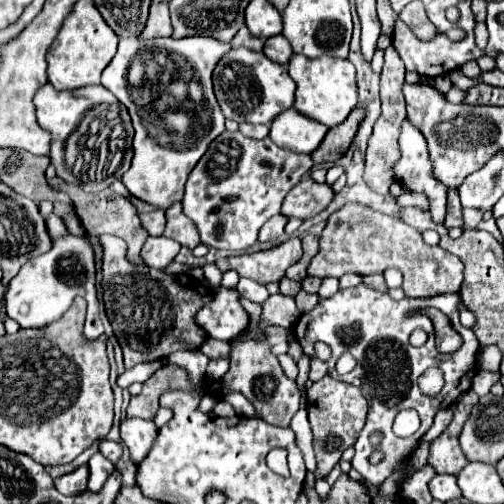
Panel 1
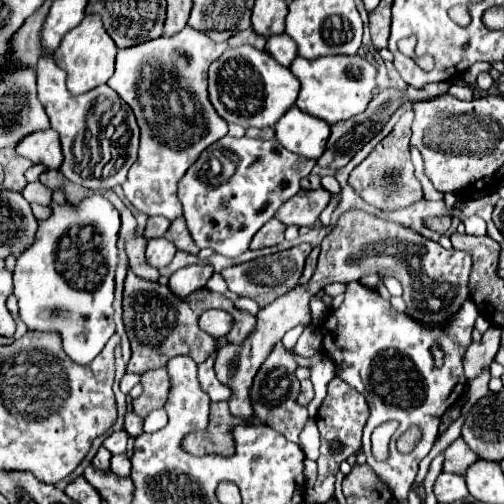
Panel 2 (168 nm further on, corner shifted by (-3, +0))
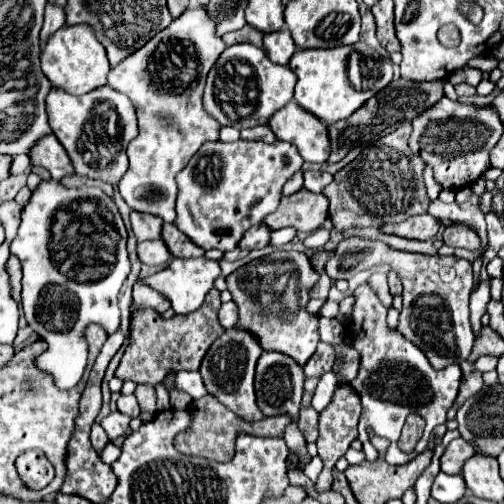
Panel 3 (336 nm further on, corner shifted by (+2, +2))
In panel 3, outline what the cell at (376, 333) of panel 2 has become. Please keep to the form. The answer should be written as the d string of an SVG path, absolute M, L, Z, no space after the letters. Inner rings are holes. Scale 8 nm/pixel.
M368 283L360 285L354 291L356 303L352 307L352 317L348 329L354 337L354 349L360 353L360 369L358 377L350 381L356 393L362 399L362 417L360 417L360 441L364 445L364 453L368 461L378 457L378 451L370 443L368 431L374 431L378 437L390 439L390 449L386 453L386 463L404 465L412 461L418 453L422 453L428 445L430 433L436 425L446 421L446 411L454 403L458 395L458 385L462 379L460 365L448 365L442 371L434 371L426 359L426 355L408 341L398 329L390 329L386 323L386 307L380 303L378 295L370 289ZM410 413L420 415L426 421L426 441L418 441L414 453L402 453L396 445L400 437L400 429Z

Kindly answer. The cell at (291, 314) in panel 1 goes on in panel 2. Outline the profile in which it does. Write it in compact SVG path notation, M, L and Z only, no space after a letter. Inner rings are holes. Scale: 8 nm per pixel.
M133 271L127 273L125 291L123 291L123 321L125 321L125 329L127 329L127 335L131 341L131 351L133 351L133 355L127 363L127 373L143 375L145 371L165 367L167 361L177 355L187 355L197 365L207 361L209 355L217 347L217 339L207 335L205 331L201 331L197 325L201 313L207 309L223 309L223 311L229 311L229 315L233 315L233 327L231 327L231 333L227 335L227 341L231 341L231 343L239 343L255 327L255 317L249 313L237 311L233 301L223 297L221 293L213 293L209 289L199 289L199 291L191 293L185 301L181 301L179 297L175 297L171 293L171 303L167 297L169 297L169 287L139 279Z

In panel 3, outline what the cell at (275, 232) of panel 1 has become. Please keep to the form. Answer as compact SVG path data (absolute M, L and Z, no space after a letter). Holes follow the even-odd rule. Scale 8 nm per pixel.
M254 225L252 229L248 229L244 233L244 237L240 239L240 249L262 249L266 245L270 245L270 235L272 235L272 229L268 225Z

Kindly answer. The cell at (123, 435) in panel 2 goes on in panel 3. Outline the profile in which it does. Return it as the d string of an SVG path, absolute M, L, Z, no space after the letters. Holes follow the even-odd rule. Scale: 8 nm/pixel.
M114 411L114 413L110 413L100 425L102 425L102 429L106 431L108 439L110 439L110 441L116 441L118 437L124 437L124 435L130 431L128 423L130 423L130 417L124 417L120 411Z

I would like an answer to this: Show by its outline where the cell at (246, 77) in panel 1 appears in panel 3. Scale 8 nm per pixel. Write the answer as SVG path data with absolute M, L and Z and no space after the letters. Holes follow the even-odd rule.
M252 43L230 45L222 51L216 65L210 69L204 85L204 109L220 125L236 129L266 125L270 117L284 107L294 95L296 75L286 65L272 63L264 49Z

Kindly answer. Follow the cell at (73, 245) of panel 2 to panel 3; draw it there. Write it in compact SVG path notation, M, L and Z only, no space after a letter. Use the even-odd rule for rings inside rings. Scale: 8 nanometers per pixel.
M42 181L32 193L30 203L22 209L22 223L16 239L10 243L10 253L22 263L22 309L28 325L48 343L48 349L36 359L36 365L52 373L60 389L74 387L86 367L88 341L86 327L96 323L104 327L108 335L120 327L118 291L130 273L130 261L126 253L126 229L114 201L98 187L66 189L60 181Z

